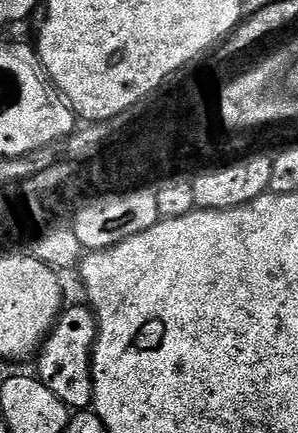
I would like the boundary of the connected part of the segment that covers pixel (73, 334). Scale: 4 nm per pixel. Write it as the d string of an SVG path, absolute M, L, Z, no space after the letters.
M68 305L56 318L50 334L43 340L38 351L39 381L67 405L72 412L87 412L92 409L95 397L93 396L93 376L91 375L91 352L95 349L95 336L99 331L97 319L86 305Z

